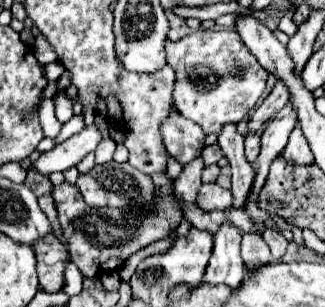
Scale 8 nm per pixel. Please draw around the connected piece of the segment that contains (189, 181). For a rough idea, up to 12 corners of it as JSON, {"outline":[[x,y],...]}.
{"outline":[[198,157],[182,165],[174,181],[176,201],[196,203],[204,161]]}

